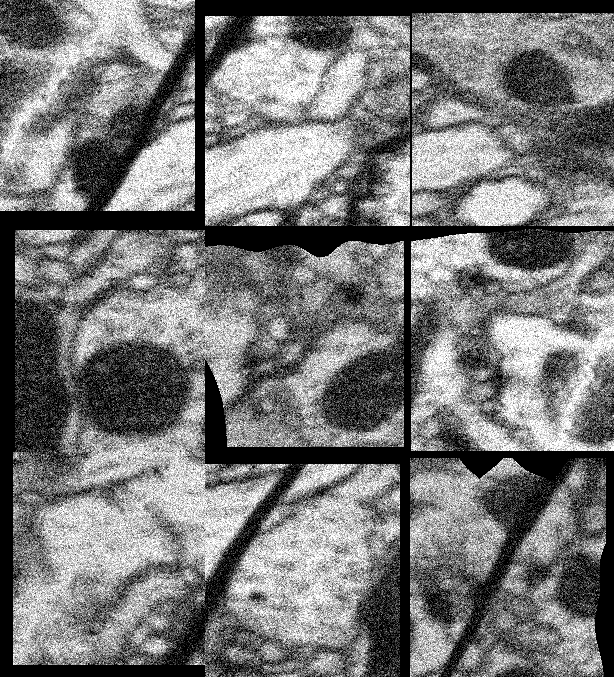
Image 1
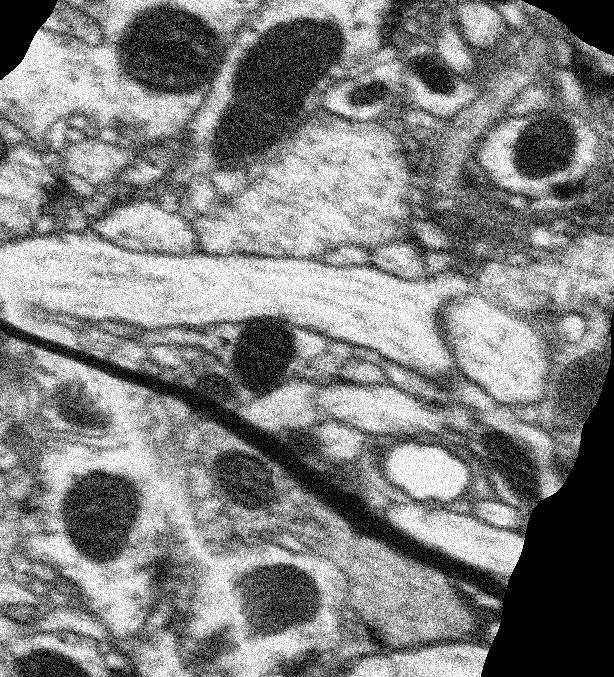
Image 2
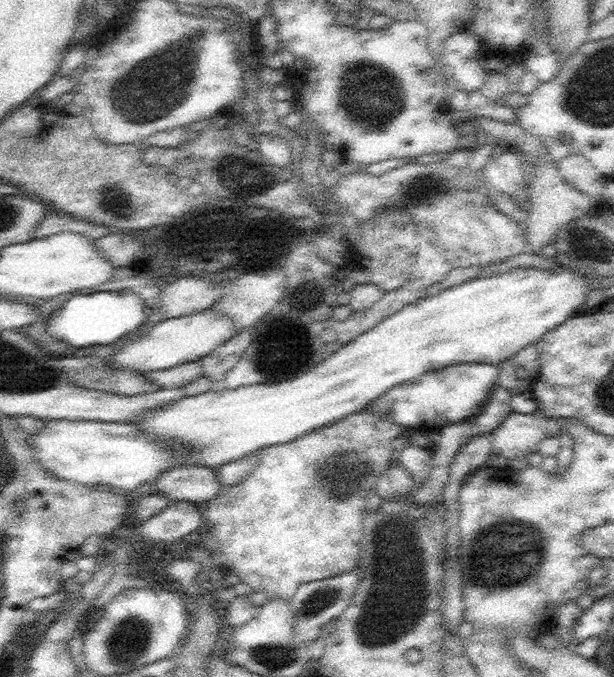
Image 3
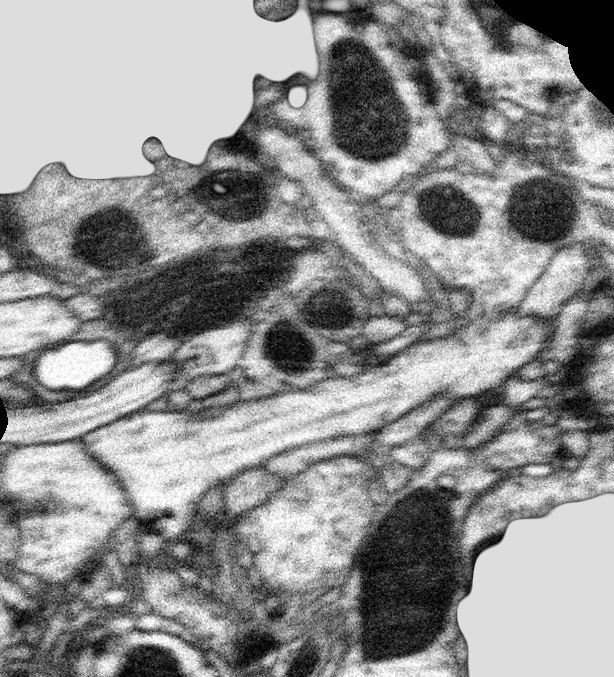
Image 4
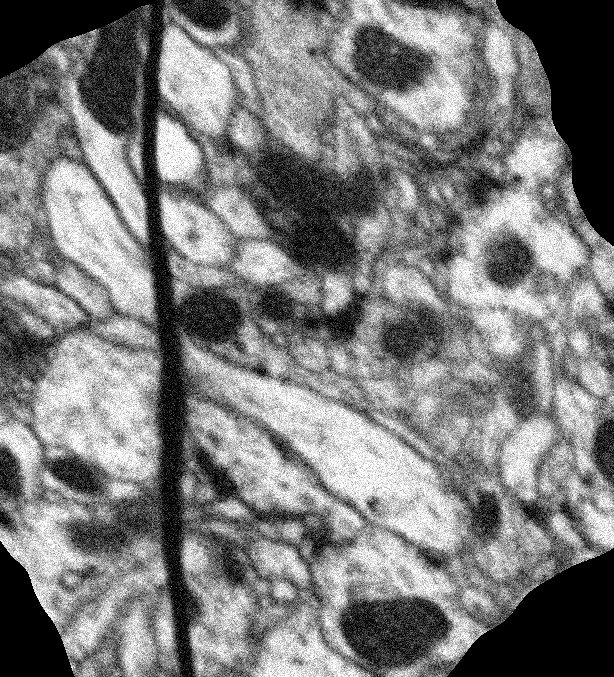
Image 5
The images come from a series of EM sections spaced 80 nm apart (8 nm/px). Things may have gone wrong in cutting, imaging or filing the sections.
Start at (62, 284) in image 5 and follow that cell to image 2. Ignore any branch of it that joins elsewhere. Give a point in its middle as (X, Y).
(399, 258)

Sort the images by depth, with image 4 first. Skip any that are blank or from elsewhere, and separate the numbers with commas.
4, 1, 2, 3, 5

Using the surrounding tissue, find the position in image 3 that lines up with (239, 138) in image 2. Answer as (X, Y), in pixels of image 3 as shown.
(401, 513)

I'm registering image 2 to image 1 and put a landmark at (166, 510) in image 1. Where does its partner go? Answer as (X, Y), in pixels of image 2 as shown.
(454, 338)

